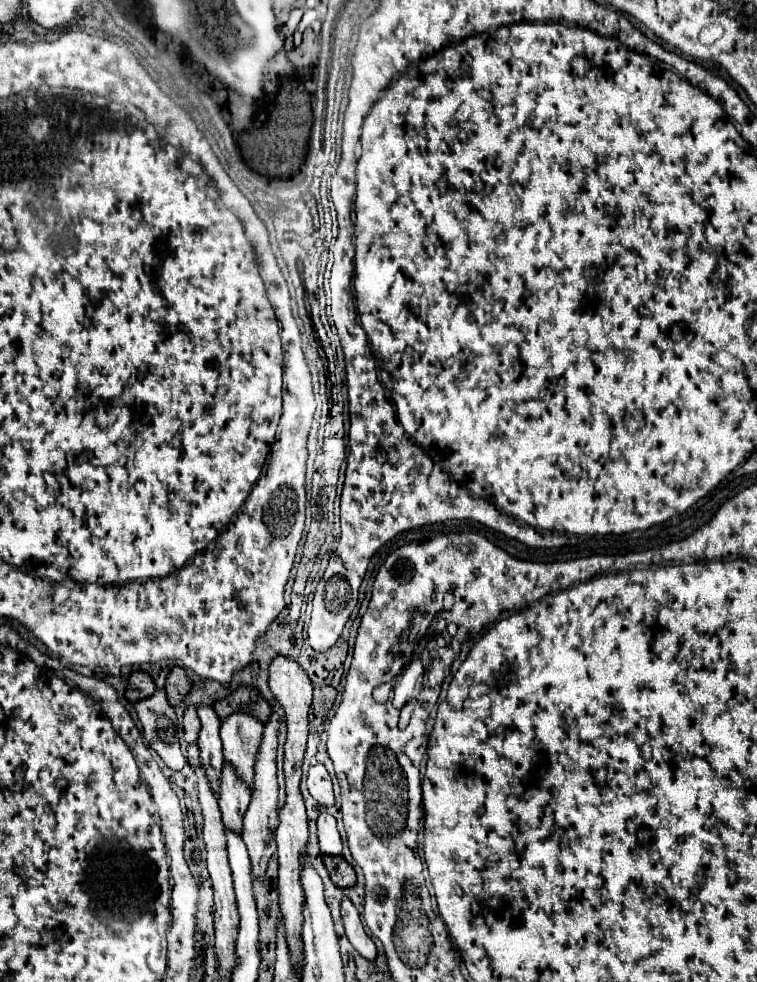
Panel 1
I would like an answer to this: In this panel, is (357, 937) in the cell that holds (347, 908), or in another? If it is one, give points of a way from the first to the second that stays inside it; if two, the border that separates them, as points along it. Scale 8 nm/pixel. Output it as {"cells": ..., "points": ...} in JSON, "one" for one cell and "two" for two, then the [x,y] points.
{"cells":"one","points":[[352,922]]}

